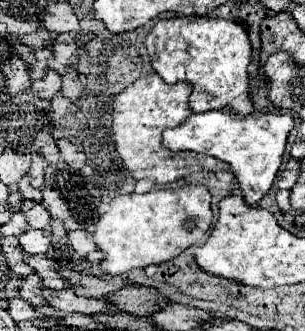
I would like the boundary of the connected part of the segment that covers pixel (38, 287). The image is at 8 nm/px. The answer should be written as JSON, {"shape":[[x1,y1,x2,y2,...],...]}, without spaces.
{"shape":[[30,274,30,276,24,276,24,284,20,288,20,298,34,304,34,306,44,306,46,300,42,296,42,278,36,276,36,274]]}

